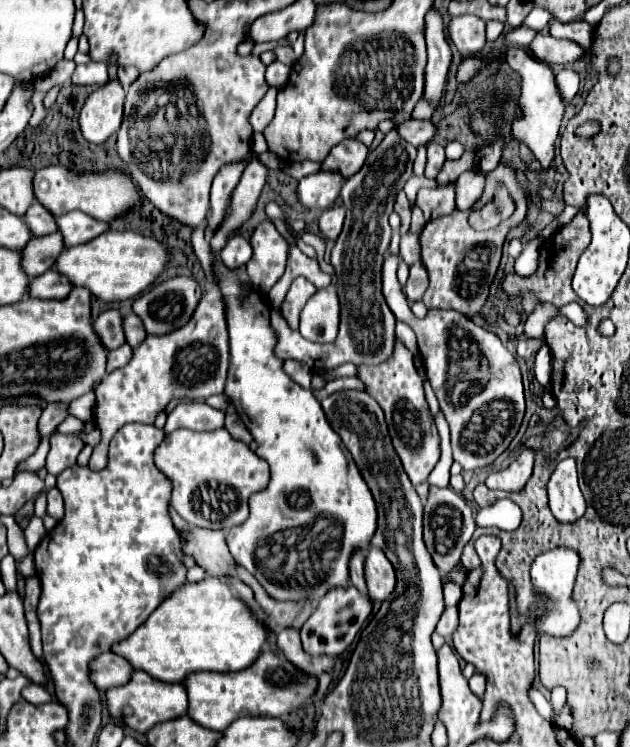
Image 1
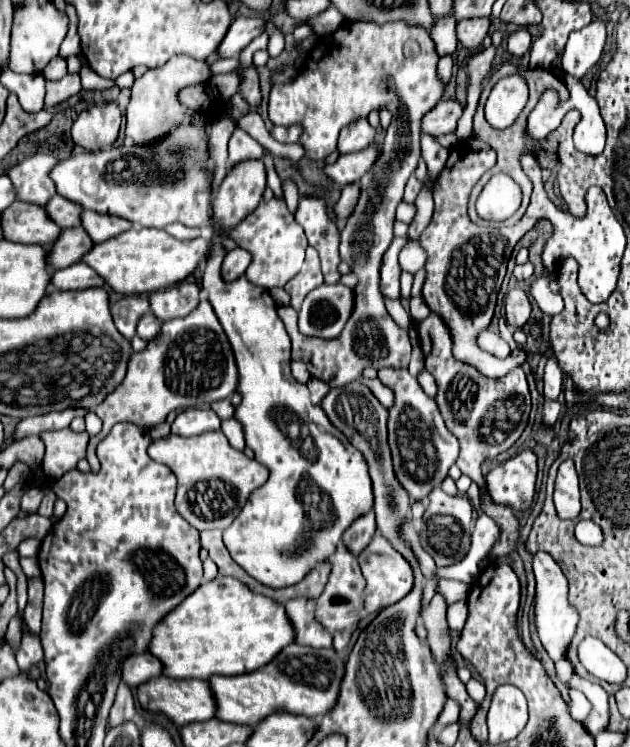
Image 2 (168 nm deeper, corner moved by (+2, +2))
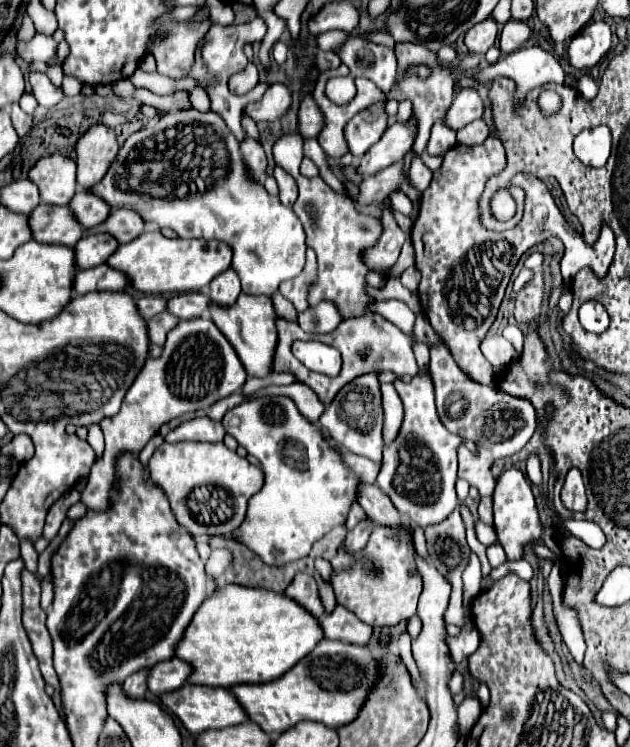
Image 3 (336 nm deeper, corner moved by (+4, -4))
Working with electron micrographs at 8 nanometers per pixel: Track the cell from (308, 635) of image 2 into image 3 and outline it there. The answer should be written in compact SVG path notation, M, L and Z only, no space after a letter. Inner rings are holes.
M296 573L292 583L288 585L288 591L284 591L290 599L298 601L302 607L306 607L314 617L322 619L324 615L324 607L316 589L316 581L312 575L308 573Z

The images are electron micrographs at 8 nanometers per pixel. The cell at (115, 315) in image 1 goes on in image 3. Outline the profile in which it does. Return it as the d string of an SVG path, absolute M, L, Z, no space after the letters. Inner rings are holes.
M142 295L138 299L138 309L144 319L152 319L154 315L166 311L166 303L168 303L168 299L162 295Z

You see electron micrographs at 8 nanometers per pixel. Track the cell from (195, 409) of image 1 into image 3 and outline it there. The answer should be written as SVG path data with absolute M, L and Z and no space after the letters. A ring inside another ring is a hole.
M194 417L190 421L184 421L176 429L172 429L164 441L176 443L176 441L210 441L218 443L224 439L224 427L220 421L214 421L210 417Z

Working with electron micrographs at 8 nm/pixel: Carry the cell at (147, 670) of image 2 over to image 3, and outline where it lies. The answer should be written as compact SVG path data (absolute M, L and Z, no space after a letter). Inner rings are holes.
M178 657L160 661L150 669L148 677L148 689L154 695L164 695L180 689L188 681L188 673L192 673L192 665L186 661L180 661Z

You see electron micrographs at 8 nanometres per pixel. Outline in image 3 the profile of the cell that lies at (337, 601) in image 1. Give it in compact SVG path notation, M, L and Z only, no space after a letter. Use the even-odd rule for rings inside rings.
M372 519L360 521L352 531L348 531L348 535L346 535L346 539L344 539L344 547L346 547L350 553L364 549L364 545L366 545L366 541L368 541L368 537L370 537L372 527L374 527Z

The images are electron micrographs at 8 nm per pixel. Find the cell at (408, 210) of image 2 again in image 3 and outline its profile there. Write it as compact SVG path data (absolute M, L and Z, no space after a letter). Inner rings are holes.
M396 193L396 195L392 197L392 205L394 205L398 211L402 211L404 215L410 215L410 213L412 213L412 201L410 201L404 193Z

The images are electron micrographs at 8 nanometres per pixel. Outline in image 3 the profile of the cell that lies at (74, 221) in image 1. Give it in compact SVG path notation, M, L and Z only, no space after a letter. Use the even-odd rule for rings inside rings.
M112 209L108 221L100 223L96 229L98 229L98 233L110 233L110 235L114 235L120 243L130 243L140 233L144 233L146 223L132 209Z

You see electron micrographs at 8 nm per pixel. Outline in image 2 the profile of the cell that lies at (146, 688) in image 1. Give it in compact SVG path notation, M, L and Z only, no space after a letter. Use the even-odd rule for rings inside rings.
M170 677L150 679L136 689L136 699L144 711L160 713L178 727L192 721L208 721L214 717L214 697L210 693L208 681L200 679L170 679Z

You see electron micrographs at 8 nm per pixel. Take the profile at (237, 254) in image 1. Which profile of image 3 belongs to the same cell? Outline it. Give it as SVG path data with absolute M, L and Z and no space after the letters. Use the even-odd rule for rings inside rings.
M228 269L208 285L208 293L210 293L210 301L214 305L230 307L236 303L238 295L242 293L240 291L240 279L236 277L236 273L232 269Z

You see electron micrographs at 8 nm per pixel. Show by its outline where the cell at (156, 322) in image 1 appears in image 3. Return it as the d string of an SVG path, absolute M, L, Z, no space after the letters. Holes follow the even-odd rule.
M200 291L178 293L178 295L170 297L168 311L180 319L202 317L208 313L208 297L206 297L206 293L200 293Z

